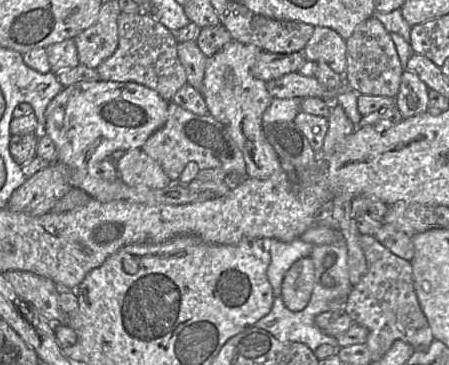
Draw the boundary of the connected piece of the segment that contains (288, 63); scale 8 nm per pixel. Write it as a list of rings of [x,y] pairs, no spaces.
[[[261,51],[252,65],[251,75],[263,82],[281,78],[284,75],[298,72],[307,61],[304,52],[275,54]]]

